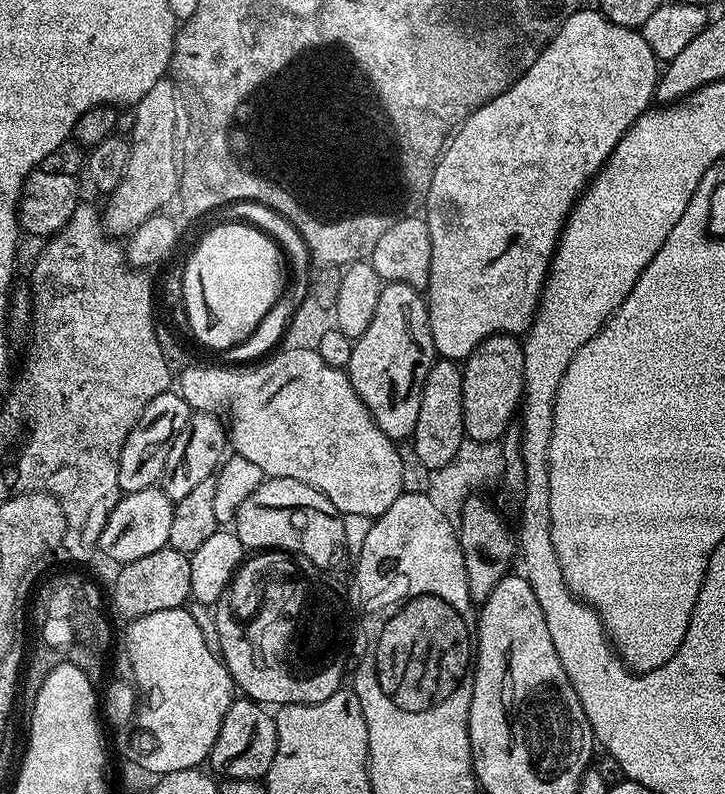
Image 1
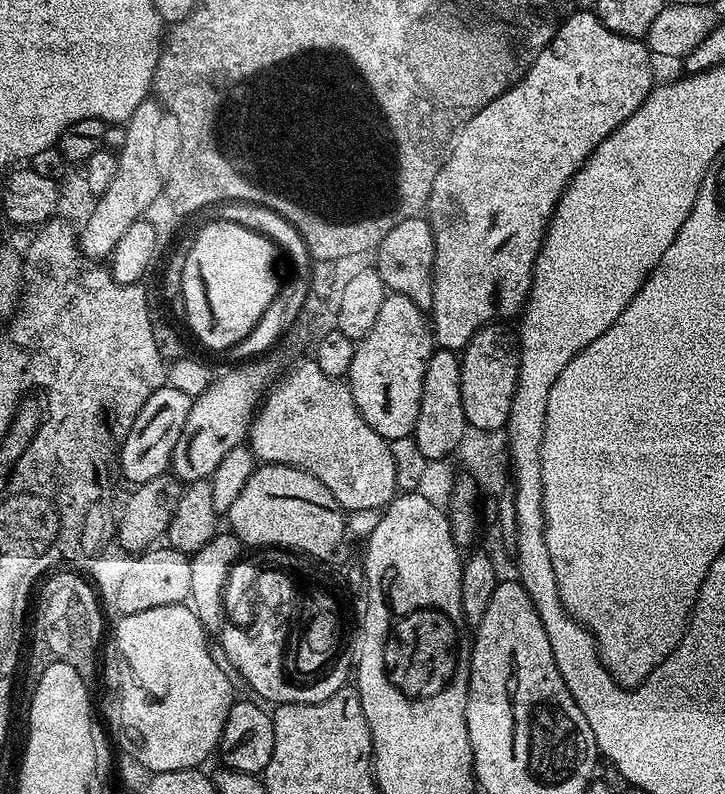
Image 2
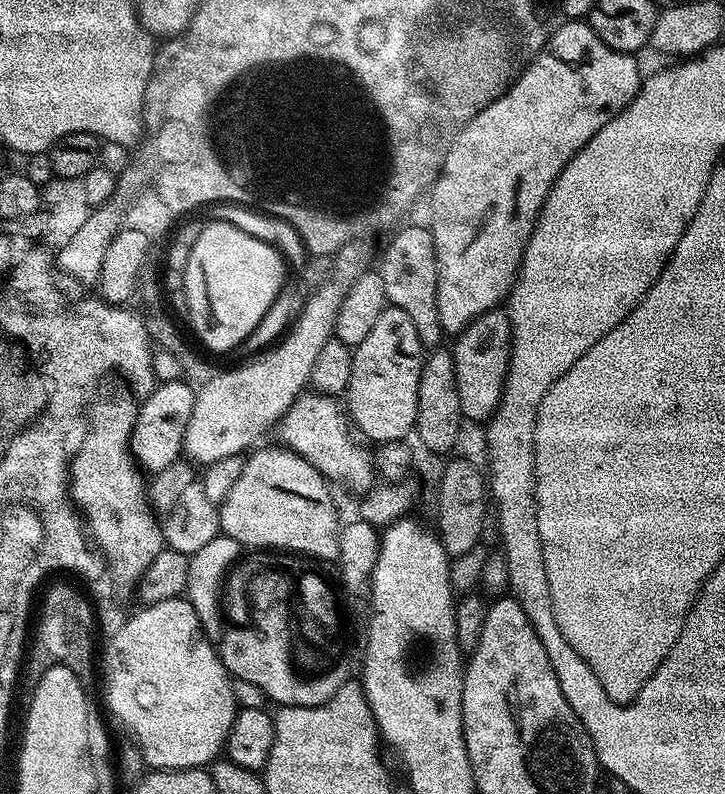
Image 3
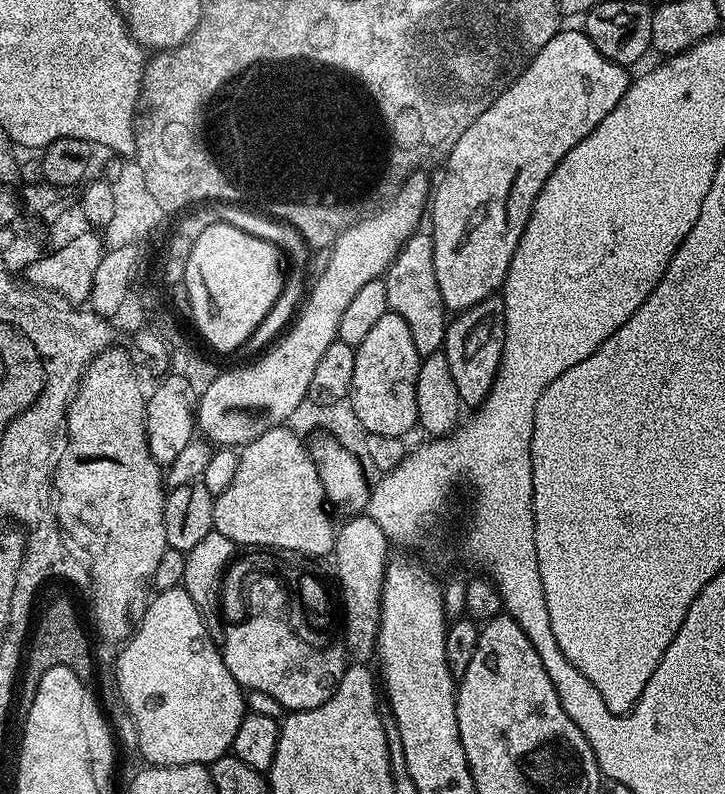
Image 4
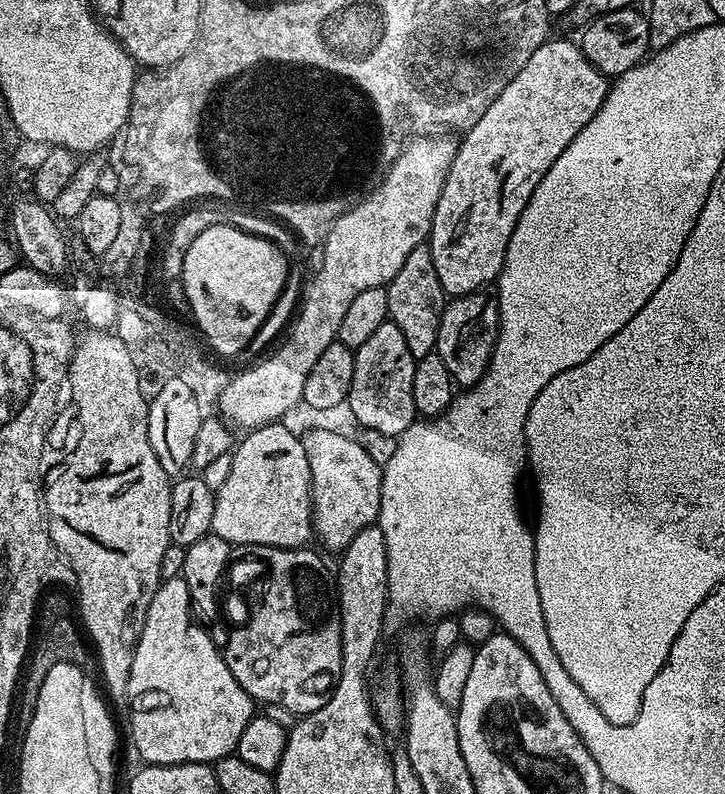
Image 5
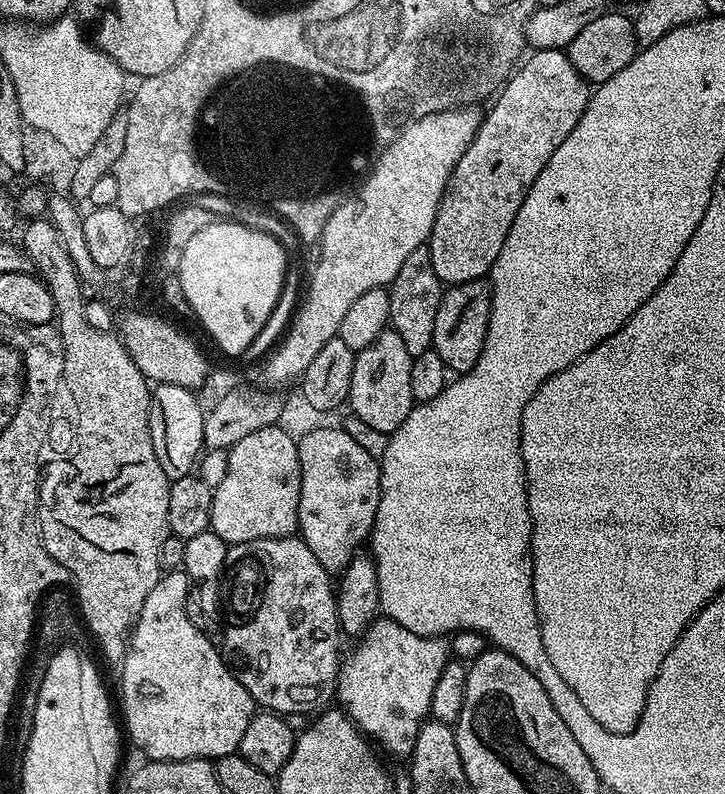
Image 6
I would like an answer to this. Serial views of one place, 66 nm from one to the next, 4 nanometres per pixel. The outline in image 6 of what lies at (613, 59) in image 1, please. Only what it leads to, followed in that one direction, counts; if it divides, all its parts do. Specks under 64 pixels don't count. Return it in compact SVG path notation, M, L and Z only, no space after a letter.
M541 48L531 55L509 76L507 84L491 101L492 109L483 113L474 142L470 142L466 154L458 158L458 166L454 166L442 194L430 237L434 274L438 274L441 285L470 282L491 273L494 258L498 258L498 250L502 250L502 242L506 242L506 234L510 234L514 214L518 214L518 206L522 206L530 186L534 186L534 178L542 174L542 166L550 162L550 154L554 154L554 150L566 142L570 130L578 126L578 118L582 118L588 105L590 85L574 70L567 51Z

